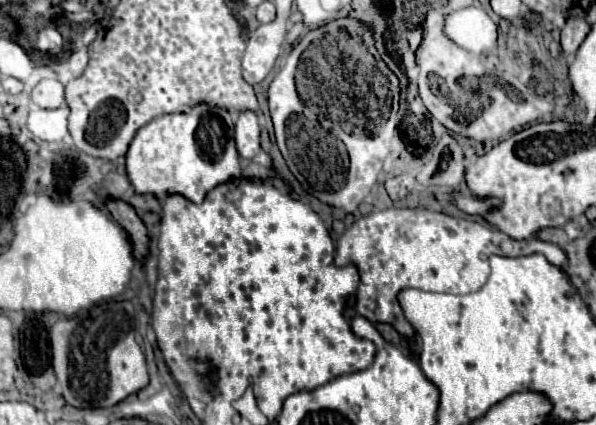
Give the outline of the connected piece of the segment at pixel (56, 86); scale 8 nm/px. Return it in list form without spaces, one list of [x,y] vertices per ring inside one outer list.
[[[44,79],[34,87],[34,103],[44,109],[56,109],[64,105],[64,85],[56,79]]]

